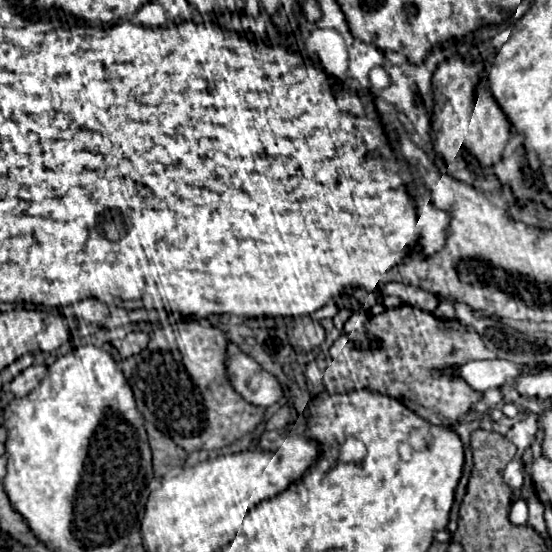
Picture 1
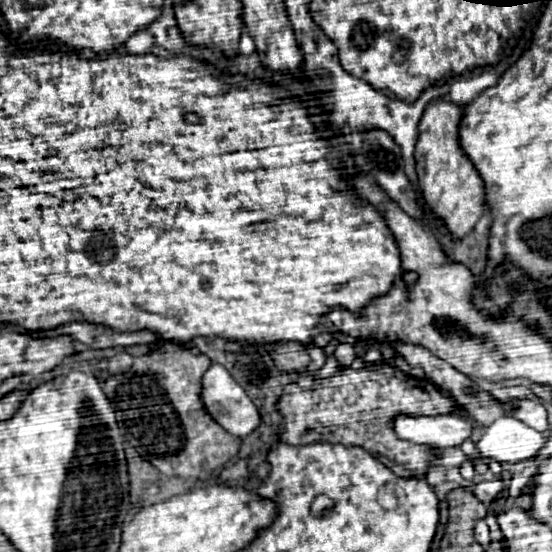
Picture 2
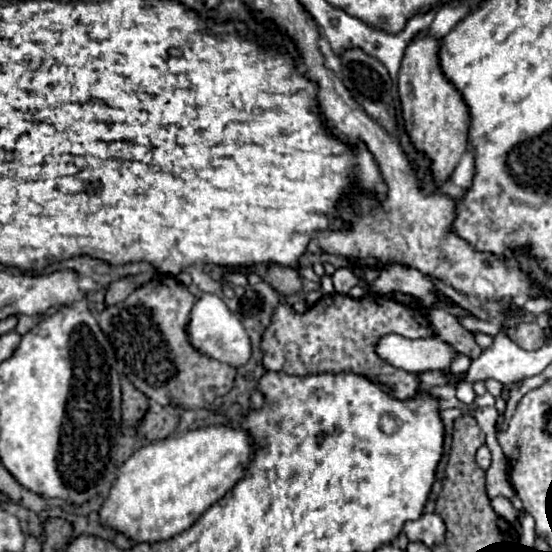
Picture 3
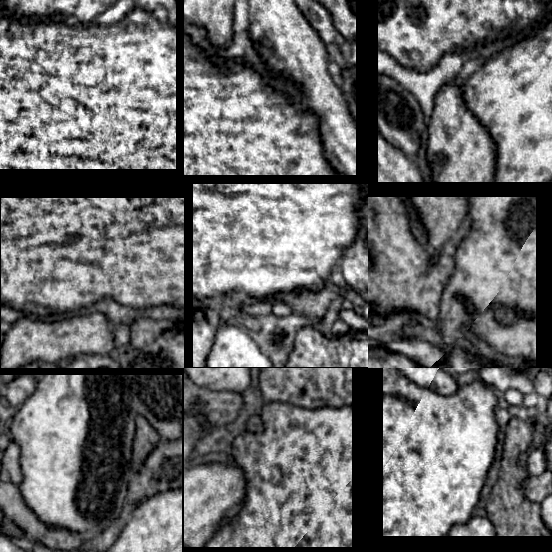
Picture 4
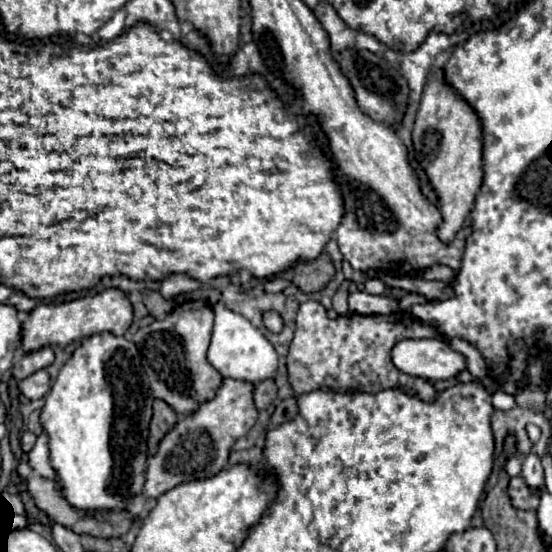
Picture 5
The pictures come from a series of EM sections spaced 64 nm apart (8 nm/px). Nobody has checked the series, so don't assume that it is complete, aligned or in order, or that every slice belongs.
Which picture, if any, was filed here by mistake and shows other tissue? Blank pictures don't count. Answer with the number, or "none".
none

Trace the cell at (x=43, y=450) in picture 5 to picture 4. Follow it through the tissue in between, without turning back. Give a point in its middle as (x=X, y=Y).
(x=11, y=462)

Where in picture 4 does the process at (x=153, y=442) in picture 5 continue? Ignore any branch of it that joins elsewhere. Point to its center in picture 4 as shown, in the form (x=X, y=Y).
(x=146, y=439)

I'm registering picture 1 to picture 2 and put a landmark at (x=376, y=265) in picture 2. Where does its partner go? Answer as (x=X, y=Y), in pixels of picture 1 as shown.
(x=390, y=232)

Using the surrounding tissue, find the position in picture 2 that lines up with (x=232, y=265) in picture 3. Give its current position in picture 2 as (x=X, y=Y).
(x=239, y=332)

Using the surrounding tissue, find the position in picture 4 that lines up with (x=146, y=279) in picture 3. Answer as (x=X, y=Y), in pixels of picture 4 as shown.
(x=166, y=328)

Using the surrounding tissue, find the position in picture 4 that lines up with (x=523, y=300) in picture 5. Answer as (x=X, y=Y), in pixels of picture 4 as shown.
(x=510, y=324)

